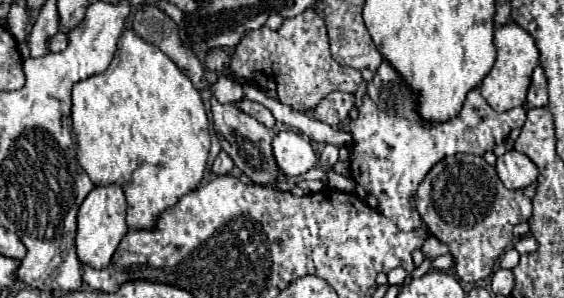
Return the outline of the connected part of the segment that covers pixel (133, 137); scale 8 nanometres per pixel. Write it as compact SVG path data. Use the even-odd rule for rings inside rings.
M124 29L116 55L104 73L78 81L72 87L72 131L76 133L78 163L92 183L114 183L124 189L128 201L126 223L132 229L150 229L164 209L198 187L206 171L210 137L200 93L166 53L138 37L134 29Z

